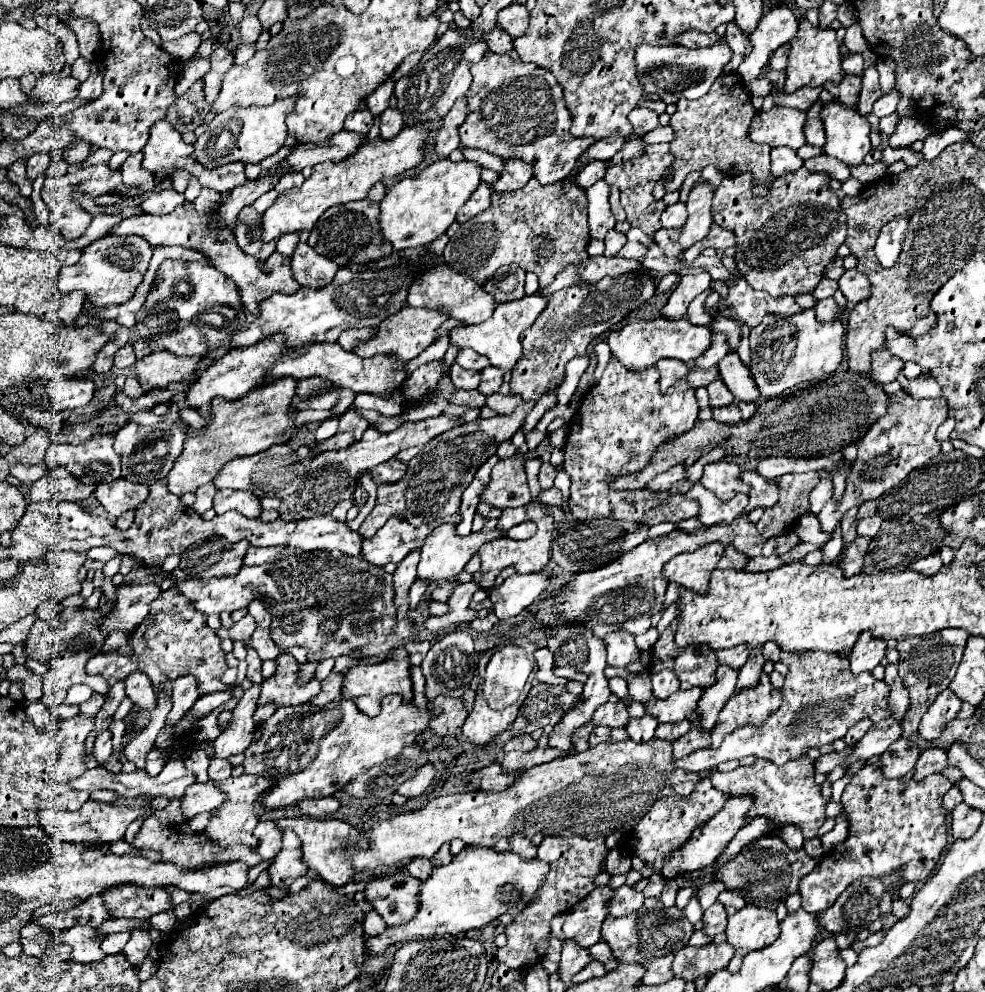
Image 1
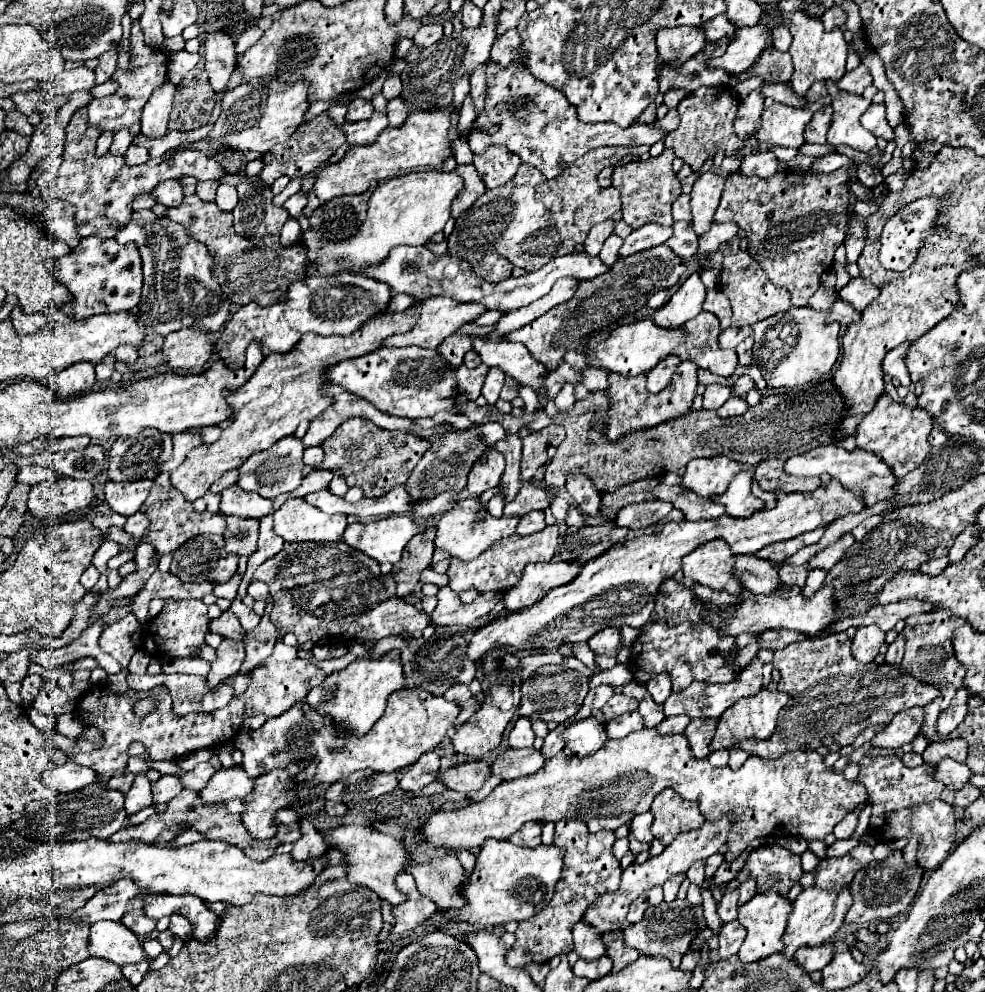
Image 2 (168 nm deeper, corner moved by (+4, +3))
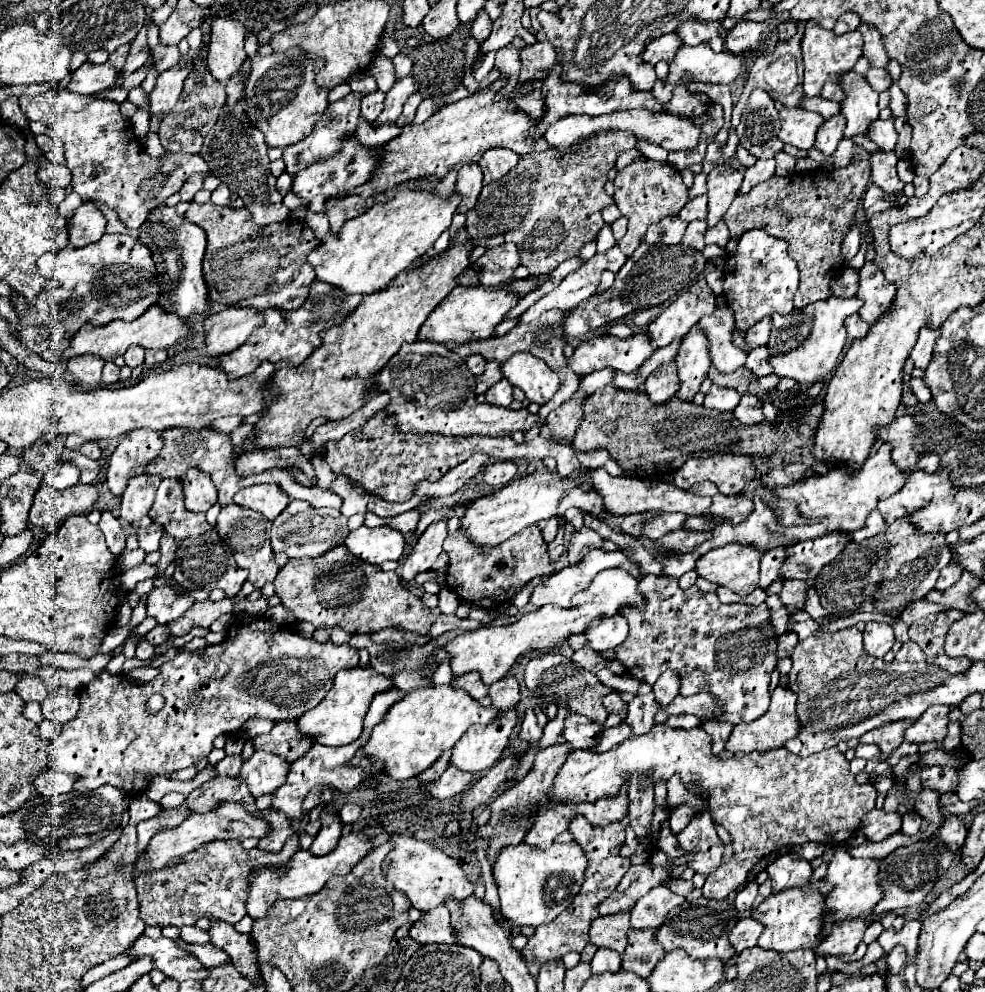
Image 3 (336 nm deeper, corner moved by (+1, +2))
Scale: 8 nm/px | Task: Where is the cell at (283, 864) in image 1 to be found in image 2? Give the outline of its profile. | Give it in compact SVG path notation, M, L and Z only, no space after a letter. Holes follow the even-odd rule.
M300 820L300 830L302 830L302 836L300 836L300 840L294 842L294 848L292 848L290 856L294 860L304 860L304 862L324 856L328 846L324 846L324 840L320 838L320 832L308 820Z

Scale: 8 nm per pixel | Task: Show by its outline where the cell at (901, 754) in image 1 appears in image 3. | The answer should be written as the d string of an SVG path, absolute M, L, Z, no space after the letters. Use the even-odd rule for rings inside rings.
M961 721L959 723L949 723L949 735L947 735L947 741L943 741L945 749L953 751L955 747L961 745Z

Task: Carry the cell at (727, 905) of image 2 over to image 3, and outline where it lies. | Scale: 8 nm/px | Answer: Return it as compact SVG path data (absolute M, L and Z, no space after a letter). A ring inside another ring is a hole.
M755 881L747 883L747 885L737 893L737 897L735 897L735 907L737 907L739 911L751 909L751 905L753 905L753 901L755 901L755 897L757 897L757 891L759 891L759 885L757 885Z

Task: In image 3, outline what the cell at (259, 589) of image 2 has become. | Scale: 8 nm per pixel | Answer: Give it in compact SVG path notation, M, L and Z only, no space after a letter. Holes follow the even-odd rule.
M235 503L223 505L219 519L217 519L217 533L231 547L237 565L249 569L249 581L255 583L257 589L261 589L265 583L275 579L279 567L273 561L273 551L271 551L271 541L269 541L269 521L259 511L239 507Z

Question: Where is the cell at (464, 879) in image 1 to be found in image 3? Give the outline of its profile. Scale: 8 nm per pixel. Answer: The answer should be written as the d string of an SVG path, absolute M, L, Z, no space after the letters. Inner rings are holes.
M577 841L553 843L549 849L537 849L521 843L499 853L495 863L495 879L501 899L501 915L515 925L547 925L565 911L585 881L587 857Z

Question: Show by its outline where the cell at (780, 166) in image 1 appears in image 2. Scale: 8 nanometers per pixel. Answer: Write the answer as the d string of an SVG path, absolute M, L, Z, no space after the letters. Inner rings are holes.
M772 150L766 152L758 152L758 154L750 154L742 160L740 170L746 176L760 176L760 178L768 178L772 174L778 172L778 164L780 160L774 156Z

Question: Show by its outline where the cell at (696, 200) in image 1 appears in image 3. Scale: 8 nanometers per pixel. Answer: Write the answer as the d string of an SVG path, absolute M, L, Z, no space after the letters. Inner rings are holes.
M729 163L717 165L709 175L707 175L707 195L709 195L709 217L707 217L707 225L713 227L715 223L719 223L723 219L723 215L727 213L729 205L733 203L735 195L741 189L741 181L743 175L741 171L733 169Z

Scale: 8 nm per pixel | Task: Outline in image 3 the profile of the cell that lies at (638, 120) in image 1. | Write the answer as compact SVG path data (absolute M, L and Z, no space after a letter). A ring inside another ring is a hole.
M701 43L697 47L683 45L683 47L677 49L675 59L669 63L667 77L663 81L661 79L655 81L653 95L655 95L655 99L659 99L659 103L667 103L671 99L671 95L673 95L673 89L679 87L679 85L689 85L693 81L727 85L727 83L731 83L731 81L737 79L739 71L741 71L741 61L739 61L737 55L731 55L731 53L715 53L707 43Z

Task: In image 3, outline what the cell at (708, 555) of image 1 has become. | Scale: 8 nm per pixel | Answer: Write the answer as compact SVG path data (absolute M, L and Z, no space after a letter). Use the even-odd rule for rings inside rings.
M727 545L703 555L697 573L707 581L729 587L739 597L747 597L757 589L761 555L749 545Z

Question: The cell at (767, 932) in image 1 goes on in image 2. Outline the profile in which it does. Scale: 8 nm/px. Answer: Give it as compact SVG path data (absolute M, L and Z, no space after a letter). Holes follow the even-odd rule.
M756 894L750 902L738 908L738 922L746 928L746 940L738 952L740 962L756 962L784 948L782 934L788 922L788 910L790 910L790 902L778 894Z

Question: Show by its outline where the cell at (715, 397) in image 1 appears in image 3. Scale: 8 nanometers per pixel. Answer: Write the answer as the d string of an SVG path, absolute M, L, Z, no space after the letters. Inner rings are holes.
M711 385L705 395L705 407L719 409L719 411L733 411L741 401L741 395L735 389L725 389L719 385Z

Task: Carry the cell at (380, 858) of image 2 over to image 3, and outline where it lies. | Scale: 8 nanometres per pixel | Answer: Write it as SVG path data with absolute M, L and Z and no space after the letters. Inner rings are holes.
M393 835L391 841L395 843L395 849L385 857L383 873L387 875L387 879L391 879L395 889L407 893L413 907L431 911L447 899L467 899L473 895L475 887L467 879L467 873L461 869L457 859L425 841L417 841L405 835Z

